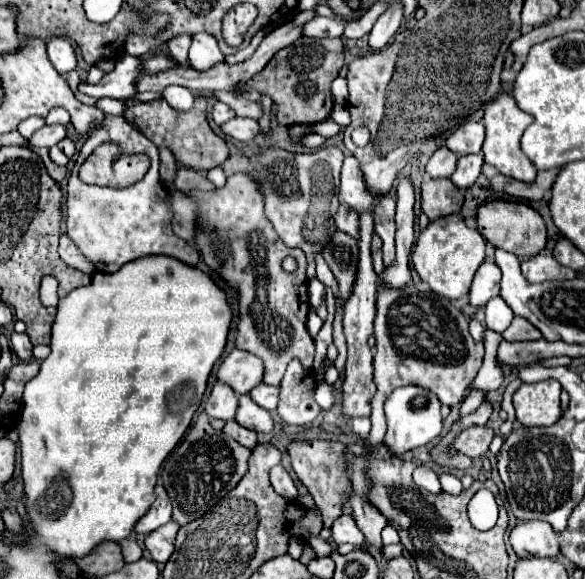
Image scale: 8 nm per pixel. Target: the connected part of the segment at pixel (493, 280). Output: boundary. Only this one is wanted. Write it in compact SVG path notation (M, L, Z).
M486 259L474 275L474 281L472 281L472 287L470 287L470 293L468 293L470 305L480 309L490 299L498 297L498 293L500 293L500 269L494 261Z

